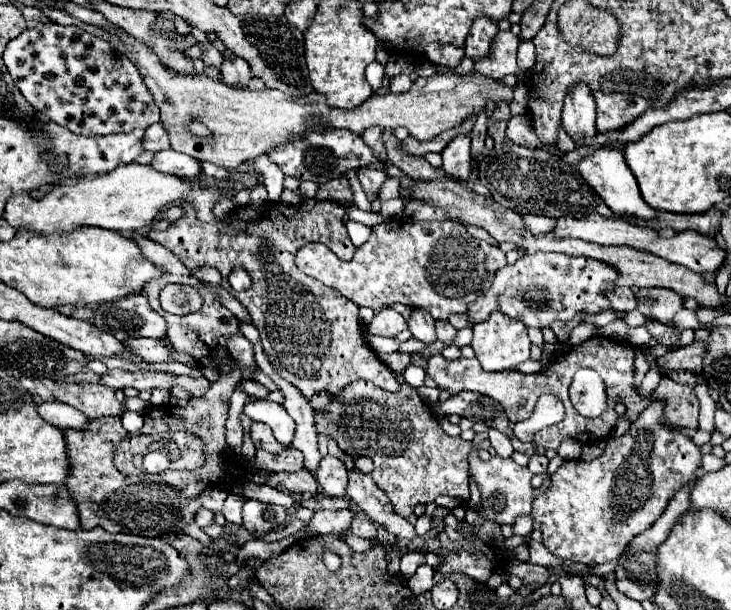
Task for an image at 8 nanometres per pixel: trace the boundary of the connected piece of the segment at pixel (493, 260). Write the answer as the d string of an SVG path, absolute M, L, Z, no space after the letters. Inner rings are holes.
M388 219L376 227L372 227L370 239L356 249L350 261L338 259L326 245L322 243L308 243L298 249L296 253L296 267L322 281L324 285L340 291L344 297L354 301L360 307L370 307L380 311L382 307L404 303L412 309L428 311L436 321L448 321L454 313L466 313L468 305L476 301L484 289L492 283L492 277L498 269L506 265L506 255L486 241L474 239L466 233L464 225L456 221L406 221L406 219Z

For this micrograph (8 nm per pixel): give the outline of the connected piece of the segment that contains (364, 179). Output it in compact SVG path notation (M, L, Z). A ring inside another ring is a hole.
M364 169L364 171L358 171L358 179L360 179L360 183L362 183L362 187L364 187L366 195L368 195L368 199L370 199L370 201L376 201L376 199L378 199L376 195L378 195L378 191L382 189L384 181L388 179L388 175L386 175L384 171Z

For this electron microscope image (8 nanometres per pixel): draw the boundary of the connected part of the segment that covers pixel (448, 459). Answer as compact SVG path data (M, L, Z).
M356 381L344 387L340 397L332 399L328 415L316 413L316 427L318 433L334 437L338 447L352 457L372 457L372 479L390 497L400 517L412 515L418 503L428 505L438 495L450 495L462 501L470 499L470 441L446 435L430 413L430 407L408 383L402 383L400 393L388 393L372 381Z

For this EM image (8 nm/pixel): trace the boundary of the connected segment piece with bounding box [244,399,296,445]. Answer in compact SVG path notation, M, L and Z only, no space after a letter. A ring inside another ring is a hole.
M254 399L244 405L244 413L252 421L260 421L260 423L270 425L270 429L274 431L274 437L278 437L280 443L284 443L284 445L292 443L296 425L282 405L268 401L268 399Z

